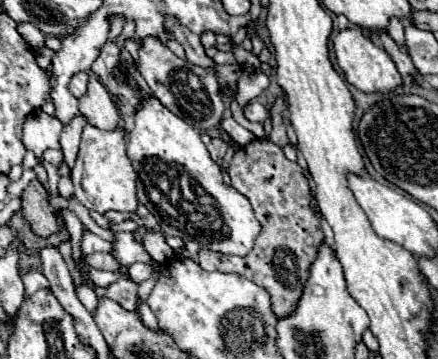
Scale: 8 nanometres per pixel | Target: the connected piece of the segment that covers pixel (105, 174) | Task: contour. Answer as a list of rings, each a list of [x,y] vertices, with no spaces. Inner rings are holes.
[[[86,125],[82,131],[80,149],[76,155],[76,165],[72,167],[72,185],[74,197],[100,215],[108,211],[122,211],[122,213],[136,213],[138,199],[136,199],[136,171],[126,155],[126,133],[114,129],[110,133],[100,131],[92,125]]]

